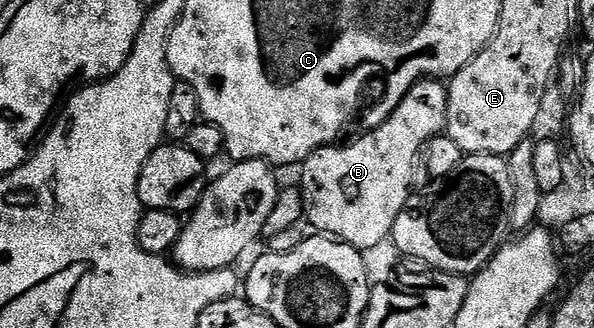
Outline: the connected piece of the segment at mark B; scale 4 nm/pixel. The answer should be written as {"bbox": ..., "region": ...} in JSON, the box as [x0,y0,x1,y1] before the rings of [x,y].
{"bbox":[298,78,448,250],"region":[[[425,78],[411,88],[402,98],[402,102],[392,111],[387,120],[375,125],[365,136],[357,138],[345,148],[329,146],[319,148],[302,165],[304,173],[298,181],[304,193],[304,215],[307,223],[313,224],[317,233],[342,240],[344,243],[361,250],[378,246],[378,242],[389,239],[398,214],[413,195],[416,178],[416,163],[420,160],[420,151],[428,141],[441,135],[448,127],[448,89],[439,79]]]}

